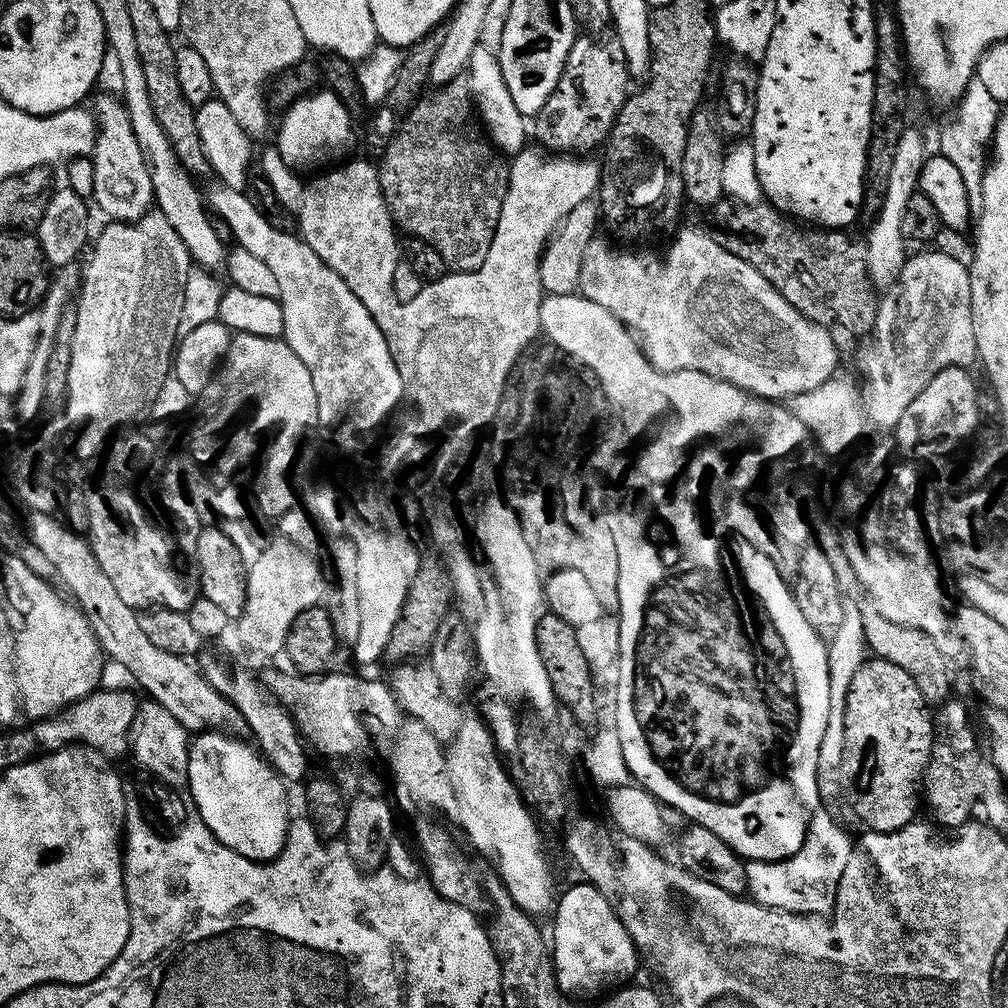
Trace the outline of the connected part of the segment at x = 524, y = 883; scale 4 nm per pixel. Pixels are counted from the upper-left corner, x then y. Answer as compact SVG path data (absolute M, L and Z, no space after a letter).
M464 730L452 749L450 771L456 791L455 815L460 815L460 824L477 850L496 863L495 875L513 902L529 916L539 917L539 912L553 907L554 892L552 896L552 872L540 845L540 832L532 821L533 813L530 808L528 813L515 782L508 777L491 733Z

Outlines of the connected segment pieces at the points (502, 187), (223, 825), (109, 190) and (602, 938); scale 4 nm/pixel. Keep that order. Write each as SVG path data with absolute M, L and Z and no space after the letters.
M461 74L439 85L435 90L429 91L423 98L417 99L416 103L408 109L405 117L400 122L399 128L396 129L394 138L388 143L388 147L383 149L381 160L378 160L378 171L380 173L380 189L384 195L384 201L388 207L388 212L392 216L393 225L397 229L405 228L409 237L426 242L442 254L442 262L445 269L452 272L473 272L486 262L486 254L490 250L490 242L494 238L494 230L498 226L498 218L502 214L502 202L506 198L508 189L508 170L509 165L505 157L501 155L495 144L486 135L485 129L478 119L476 105L473 103L471 86L468 83L467 75Z
M209 730L195 737L188 764L188 788L192 792L191 803L200 812L204 826L230 850L244 858L267 862L273 860L284 848L288 837L290 811L288 796L284 793L285 781L253 745L220 730Z
M97 93L92 105L96 117L97 133L95 146L90 153L94 166L93 203L106 214L111 221L132 223L147 213L154 204L153 178L149 173L137 136L133 132L128 111L123 101L113 93Z
M583 883L566 889L561 896L559 893L558 899L555 901L556 917L552 920L552 936L550 932L550 955L552 967L556 969L556 987L560 989L561 993L568 995L569 992L572 996L596 998L633 979L631 976L636 972L638 953L630 934L620 921L613 901L595 884Z

